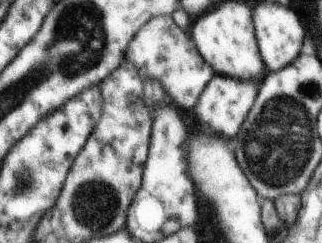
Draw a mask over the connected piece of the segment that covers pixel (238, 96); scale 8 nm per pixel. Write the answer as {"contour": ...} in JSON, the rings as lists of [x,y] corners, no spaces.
{"contour":[[[215,74],[214,78],[206,84],[206,88],[198,97],[198,102],[193,108],[195,118],[208,131],[220,134],[226,140],[235,138],[240,132],[242,122],[250,114],[250,108],[254,106],[259,85],[260,83],[257,82],[246,82],[246,80],[236,80],[236,78]]]}

